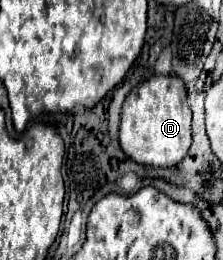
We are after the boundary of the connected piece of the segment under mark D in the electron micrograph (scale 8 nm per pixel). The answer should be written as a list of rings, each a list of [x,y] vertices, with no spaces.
[[[153,75],[127,95],[121,111],[119,143],[141,165],[173,167],[183,161],[191,147],[191,109],[185,83],[177,75]]]

